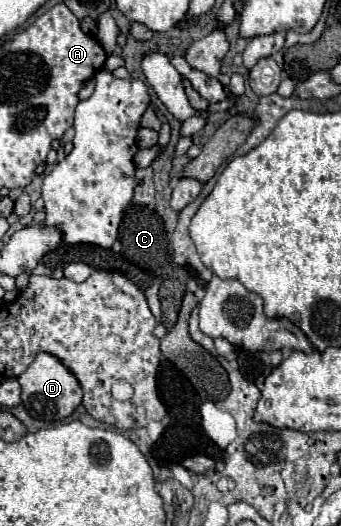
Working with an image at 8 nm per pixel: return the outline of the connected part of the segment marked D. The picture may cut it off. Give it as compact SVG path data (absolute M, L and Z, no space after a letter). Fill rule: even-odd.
M38 353L32 365L18 377L22 385L22 403L26 411L44 421L60 421L64 417L70 417L74 409L82 403L82 387L74 373L54 355L50 353Z

